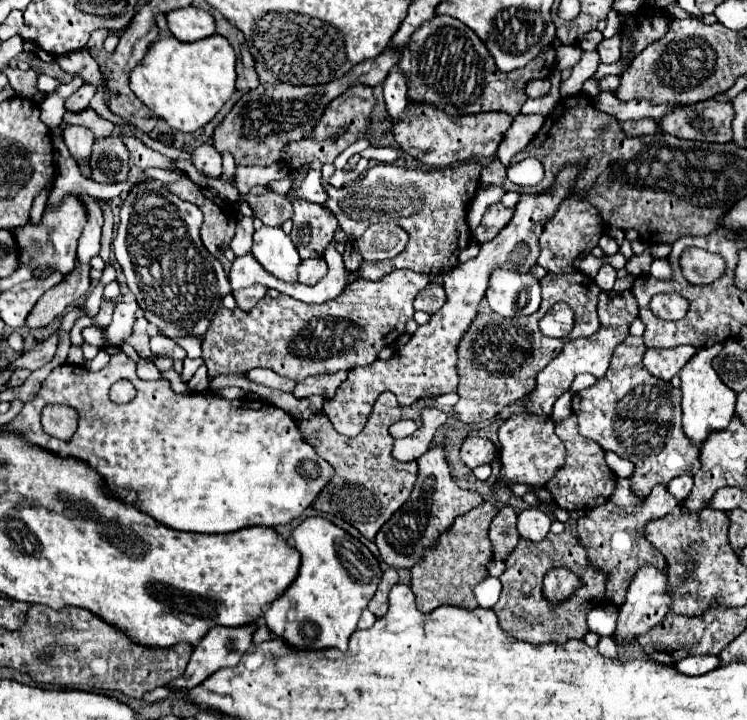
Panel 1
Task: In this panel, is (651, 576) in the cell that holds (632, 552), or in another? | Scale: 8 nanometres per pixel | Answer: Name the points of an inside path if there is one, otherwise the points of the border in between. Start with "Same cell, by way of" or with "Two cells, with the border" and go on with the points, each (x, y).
Two cells, with the border (619, 608), (625, 602), (630, 580), (633, 580), (638, 567), (653, 564), (655, 567), (663, 568), (668, 564)

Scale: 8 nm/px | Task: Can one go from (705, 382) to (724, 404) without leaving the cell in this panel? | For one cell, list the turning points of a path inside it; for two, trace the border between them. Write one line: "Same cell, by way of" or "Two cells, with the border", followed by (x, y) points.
Same cell, by way of (717, 393)

